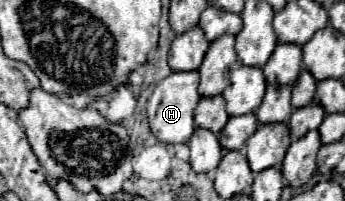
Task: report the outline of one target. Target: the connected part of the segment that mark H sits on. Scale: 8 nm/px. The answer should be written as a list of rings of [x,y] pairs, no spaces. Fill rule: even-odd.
[[[172,72],[166,76],[152,92],[148,100],[148,122],[152,134],[166,144],[176,144],[176,142],[188,142],[192,132],[194,132],[194,118],[192,112],[200,100],[198,94],[198,72]]]

